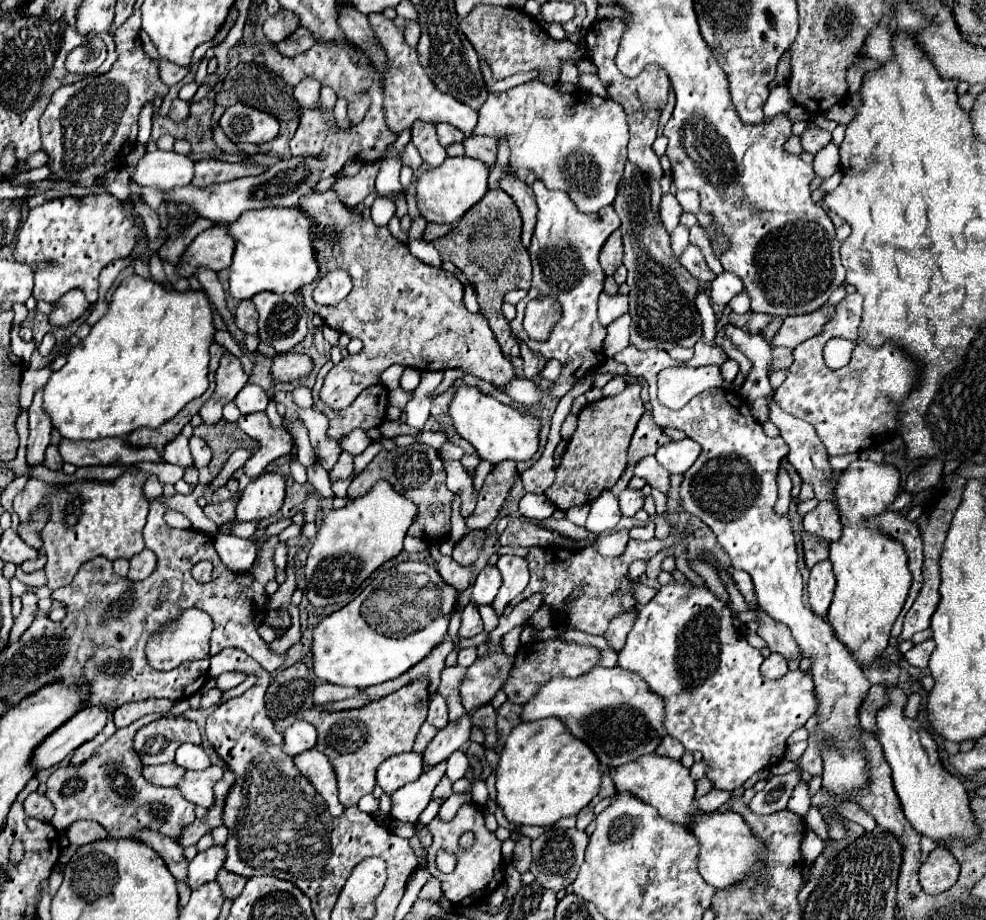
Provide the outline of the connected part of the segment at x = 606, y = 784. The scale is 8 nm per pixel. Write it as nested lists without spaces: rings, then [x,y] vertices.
[[[604,769],[604,775],[602,775],[602,783],[600,783],[600,791],[598,795],[590,801],[590,807],[594,807],[598,801],[602,801],[604,797],[610,797],[614,795],[616,789],[614,789],[614,783],[612,783],[612,775],[610,775],[610,769]]]

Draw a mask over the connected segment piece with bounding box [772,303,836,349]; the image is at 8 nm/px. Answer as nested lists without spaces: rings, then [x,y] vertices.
[[[826,303],[824,307],[820,307],[820,311],[784,319],[782,329],[772,339],[772,345],[776,345],[776,347],[788,347],[788,349],[798,347],[806,339],[812,339],[812,337],[820,335],[822,329],[824,329],[824,325],[834,317],[834,313],[836,313],[836,307],[830,305],[830,303]]]

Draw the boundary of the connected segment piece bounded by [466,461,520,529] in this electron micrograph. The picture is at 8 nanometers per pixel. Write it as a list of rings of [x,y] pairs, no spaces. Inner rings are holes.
[[[514,461],[498,463],[488,473],[488,477],[484,479],[484,485],[478,493],[478,505],[476,505],[474,513],[466,519],[468,529],[486,529],[498,517],[498,513],[518,477],[520,477],[520,473],[518,473]]]

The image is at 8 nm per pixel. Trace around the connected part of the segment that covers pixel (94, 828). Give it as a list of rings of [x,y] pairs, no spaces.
[[[76,821],[68,827],[66,831],[66,837],[72,845],[76,847],[82,847],[86,843],[94,843],[94,841],[100,841],[100,839],[106,839],[108,833],[106,829],[96,823],[96,821]]]

